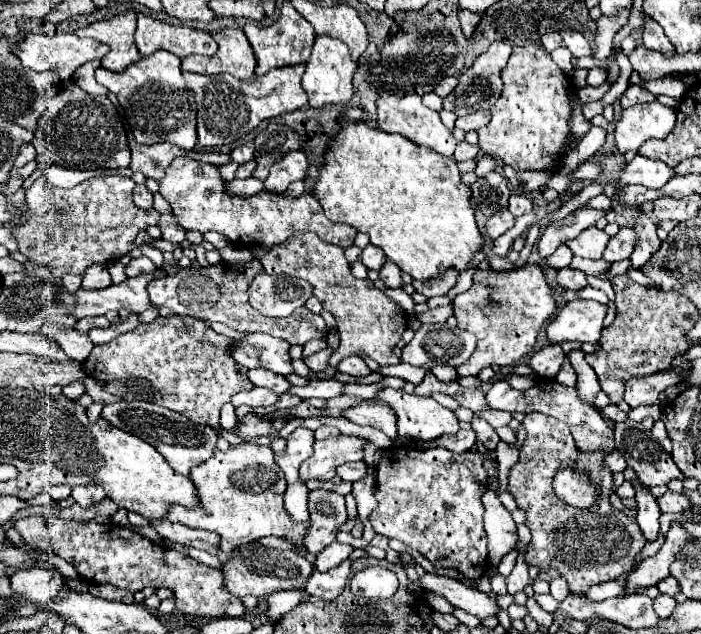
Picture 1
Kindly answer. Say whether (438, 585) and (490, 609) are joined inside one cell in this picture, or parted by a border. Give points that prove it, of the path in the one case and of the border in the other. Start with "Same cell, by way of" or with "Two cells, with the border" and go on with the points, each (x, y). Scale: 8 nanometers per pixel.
Same cell, by way of (456, 588)

